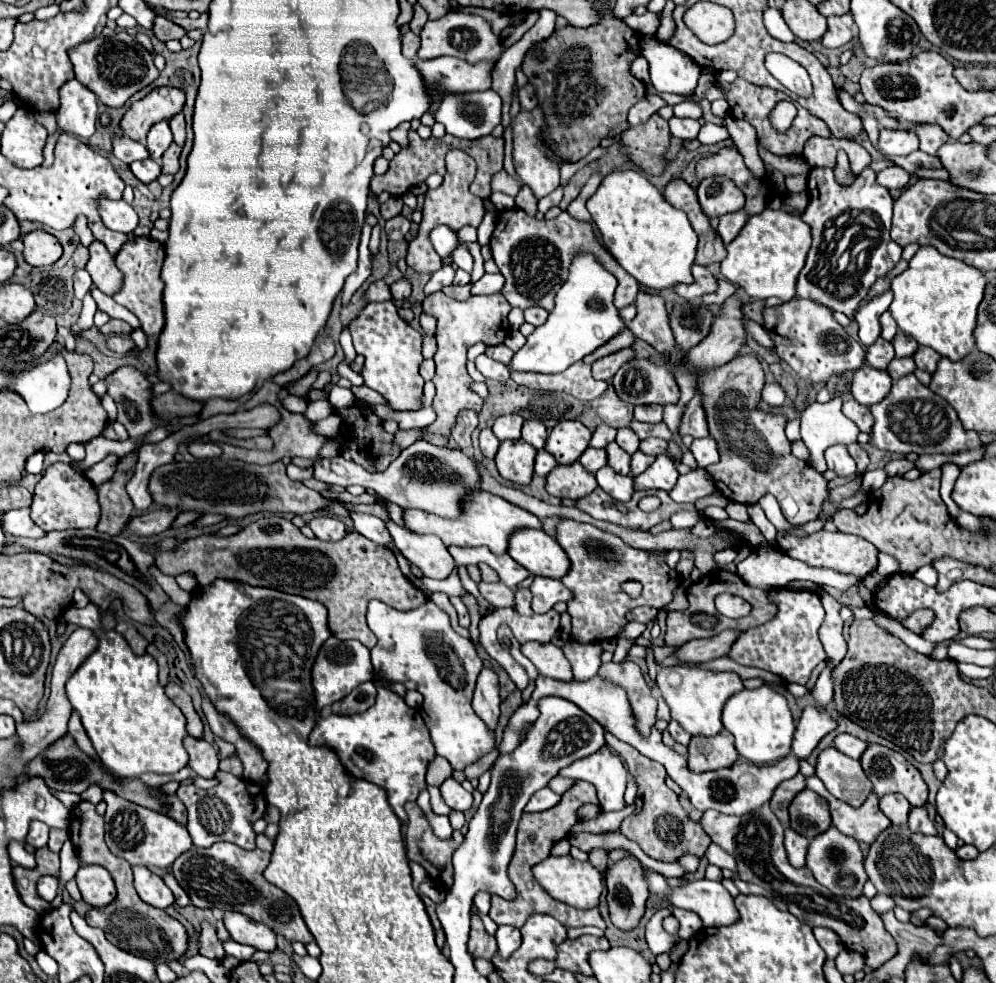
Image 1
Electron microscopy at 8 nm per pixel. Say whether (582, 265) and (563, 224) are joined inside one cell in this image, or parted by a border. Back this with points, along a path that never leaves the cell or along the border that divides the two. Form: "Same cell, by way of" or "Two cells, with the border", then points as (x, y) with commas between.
Two cells, with the border (556, 295), (561, 286), (567, 281), (574, 257), (582, 253), (592, 254), (605, 270), (613, 273), (618, 283)

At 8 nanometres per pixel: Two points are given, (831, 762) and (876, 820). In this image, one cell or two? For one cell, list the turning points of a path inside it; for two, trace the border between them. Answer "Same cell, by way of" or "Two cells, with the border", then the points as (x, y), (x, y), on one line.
Two cells, with the border (815, 774), (823, 781), (825, 788), (835, 798), (855, 808), (861, 807), (861, 804), (865, 803), (867, 796), (872, 791)

